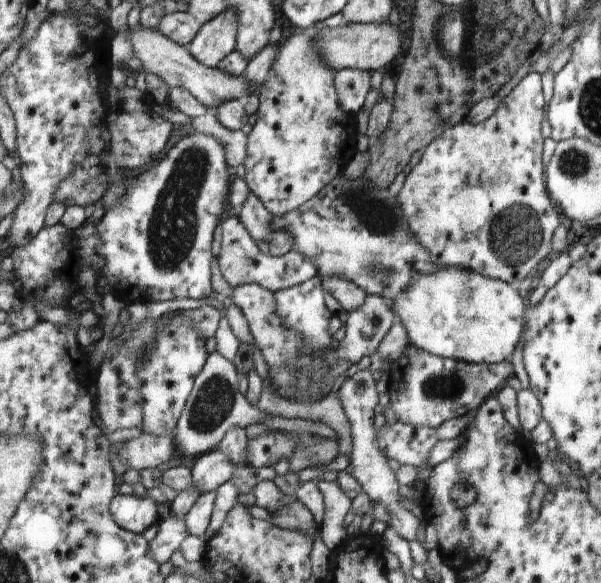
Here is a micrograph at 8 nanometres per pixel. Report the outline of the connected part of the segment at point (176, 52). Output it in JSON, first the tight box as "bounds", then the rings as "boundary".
{"bounds":[128,27,249,112],"boundary":[[[138,27],[136,30],[129,28],[128,38],[132,43],[133,56],[140,58],[146,74],[154,74],[166,82],[168,88],[182,87],[188,90],[202,106],[214,112],[219,104],[228,99],[244,100],[249,94],[249,85],[240,77],[233,77],[222,72],[218,67],[207,67],[198,62],[186,47],[173,43],[156,28]]]}

